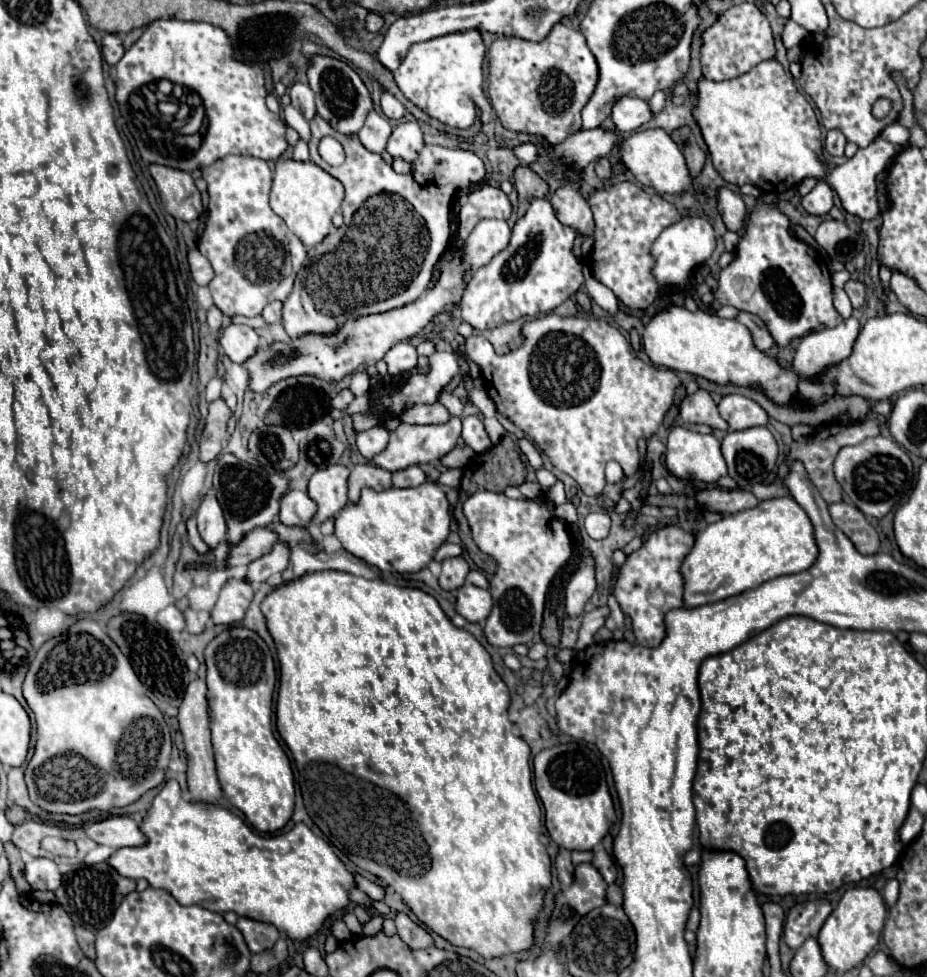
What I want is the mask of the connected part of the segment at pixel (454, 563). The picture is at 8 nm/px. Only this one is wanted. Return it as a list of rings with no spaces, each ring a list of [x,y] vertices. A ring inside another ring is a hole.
[[[454,556],[454,558],[444,560],[442,562],[442,574],[440,574],[440,586],[448,592],[458,590],[466,580],[468,570],[470,568],[462,556]]]

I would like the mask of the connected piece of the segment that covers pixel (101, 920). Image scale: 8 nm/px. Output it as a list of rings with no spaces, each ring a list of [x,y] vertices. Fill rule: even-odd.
[[[100,862],[100,864],[92,864],[92,866],[82,866],[78,870],[64,874],[62,886],[54,892],[54,896],[56,896],[54,902],[60,904],[68,912],[68,916],[72,916],[72,922],[76,926],[98,932],[112,920],[112,914],[118,908],[118,904],[122,902],[122,898],[126,894],[130,894],[134,888],[136,888],[134,880],[120,876],[106,862]]]

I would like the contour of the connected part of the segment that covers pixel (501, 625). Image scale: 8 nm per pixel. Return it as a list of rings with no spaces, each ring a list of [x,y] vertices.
[[[474,492],[464,502],[464,516],[476,546],[498,564],[488,588],[494,598],[494,608],[484,626],[488,642],[502,648],[530,644],[534,634],[540,632],[546,592],[572,558],[566,522],[556,518],[554,504],[546,498],[512,500],[496,492]]]

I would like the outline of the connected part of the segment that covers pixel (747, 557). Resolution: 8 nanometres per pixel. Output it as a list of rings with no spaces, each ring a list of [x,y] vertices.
[[[790,496],[762,500],[756,508],[728,514],[722,520],[706,526],[702,532],[698,532],[696,544],[682,564],[684,604],[686,604],[686,608],[710,604],[716,600],[736,596],[744,590],[758,588],[766,580],[804,572],[816,562],[816,556],[818,556],[818,544],[816,544],[814,528],[812,528],[808,514],[800,508],[800,504],[796,504],[796,500]]]

